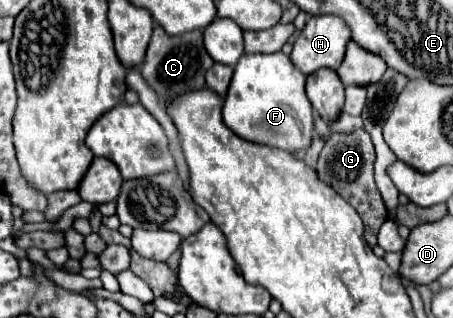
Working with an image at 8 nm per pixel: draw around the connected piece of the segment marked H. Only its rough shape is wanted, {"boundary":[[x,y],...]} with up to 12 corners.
{"boundary":[[311,16],[293,44],[293,66],[311,76],[343,62],[349,26]]}

